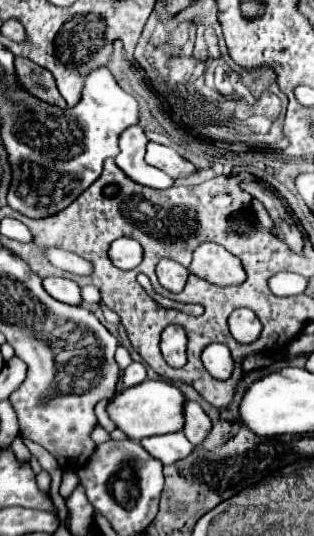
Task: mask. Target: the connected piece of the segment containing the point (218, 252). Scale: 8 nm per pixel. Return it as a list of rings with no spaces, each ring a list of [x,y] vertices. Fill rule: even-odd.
[[[204,241],[194,249],[190,273],[220,287],[242,285],[246,281],[246,271],[242,269],[238,257],[212,241]]]

